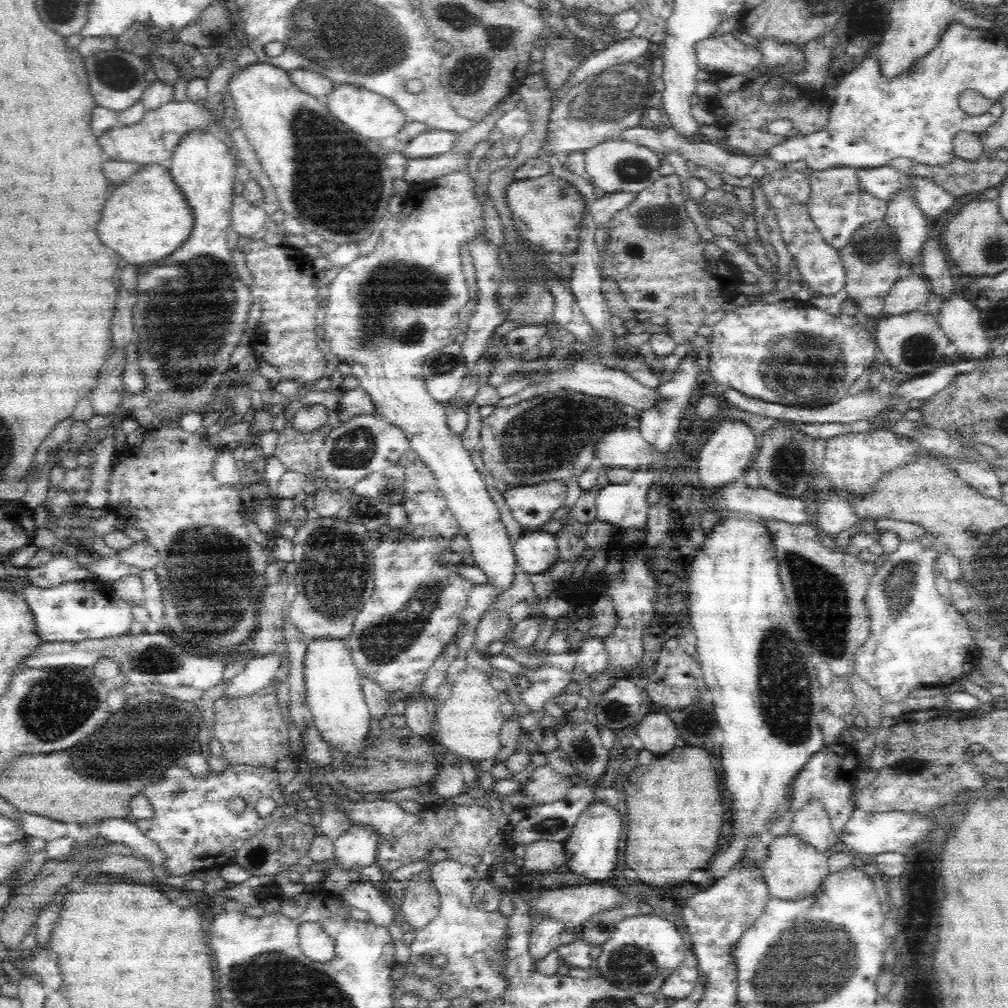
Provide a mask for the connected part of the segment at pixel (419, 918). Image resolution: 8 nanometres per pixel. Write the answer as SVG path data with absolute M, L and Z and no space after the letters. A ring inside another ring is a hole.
M429 872L413 875L404 885L401 912L414 930L420 930L436 918L439 906L438 892L432 887Z

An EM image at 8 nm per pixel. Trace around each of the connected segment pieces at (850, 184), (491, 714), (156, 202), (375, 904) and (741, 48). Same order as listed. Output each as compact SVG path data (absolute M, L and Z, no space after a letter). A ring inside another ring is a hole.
M828 168L820 172L808 172L808 177L808 214L824 242L833 246L836 251L842 251L842 248L846 248L852 242L852 236L856 236L860 226L885 218L886 202L860 187L858 171L855 168Z
M466 666L455 676L450 696L438 705L435 712L433 738L437 738L438 745L470 761L494 759L500 751L500 729L506 720L500 711L499 696L500 692L490 685L484 673Z
M149 164L140 167L128 182L118 186L108 198L98 236L104 246L118 252L130 264L159 262L180 248L194 228L194 215L190 203L184 199L180 187L174 183L167 164Z
M364 877L358 882L351 883L340 898L353 906L364 910L368 914L366 922L382 928L390 928L394 915L392 907L383 892L376 889L376 885L370 883Z
M731 32L700 40L695 44L695 53L699 70L720 78L746 75L763 66L760 50L748 47L734 38Z

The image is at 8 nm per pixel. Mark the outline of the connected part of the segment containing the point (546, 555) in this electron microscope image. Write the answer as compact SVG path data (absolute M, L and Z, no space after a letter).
M542 530L523 532L513 545L513 551L519 571L530 575L548 573L549 568L559 559L558 543L554 534Z

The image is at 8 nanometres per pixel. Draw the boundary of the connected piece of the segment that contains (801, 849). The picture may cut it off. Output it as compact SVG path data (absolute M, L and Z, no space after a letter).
M792 832L771 838L769 849L765 856L763 868L763 880L768 886L770 895L784 900L798 900L805 896L814 895L819 891L820 884L830 874L827 863L828 853L816 850L800 840Z

